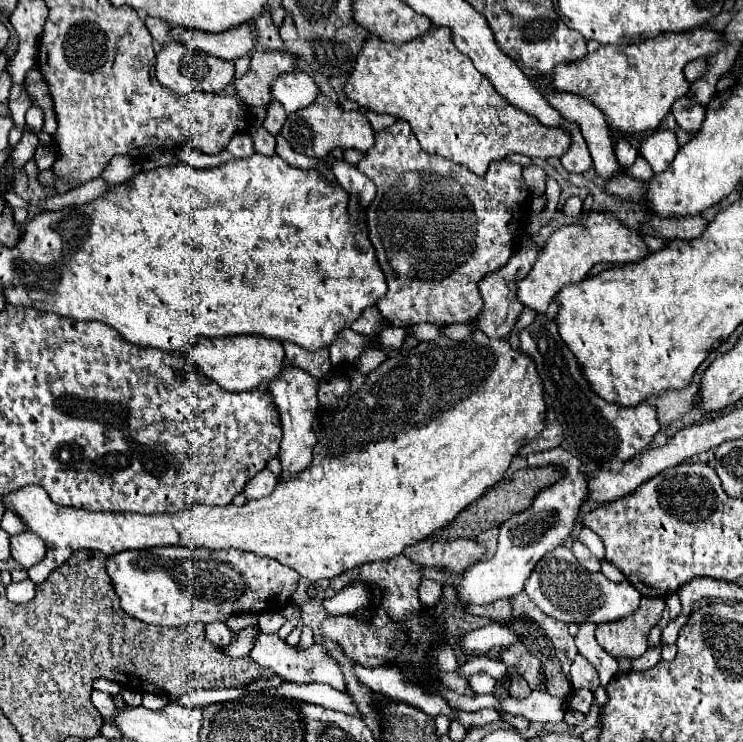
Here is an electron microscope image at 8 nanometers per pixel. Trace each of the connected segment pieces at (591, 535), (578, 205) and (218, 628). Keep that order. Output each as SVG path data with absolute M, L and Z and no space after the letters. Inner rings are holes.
M582 527L580 533L578 533L578 539L580 539L600 561L604 559L604 543L602 543L602 539L600 539L592 529Z
M570 197L566 203L564 203L564 209L562 209L566 215L570 217L580 217L582 215L582 199L580 197Z
M210 623L206 625L206 637L212 645L224 649L238 637L238 633L234 633L226 623Z

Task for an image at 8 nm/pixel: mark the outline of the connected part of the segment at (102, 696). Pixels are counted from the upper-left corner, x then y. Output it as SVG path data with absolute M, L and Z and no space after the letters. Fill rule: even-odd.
M92 691L92 703L94 703L94 707L100 711L100 715L102 717L108 717L110 719L110 715L114 715L114 701L112 701L112 697L108 695L108 693L102 693L102 691Z

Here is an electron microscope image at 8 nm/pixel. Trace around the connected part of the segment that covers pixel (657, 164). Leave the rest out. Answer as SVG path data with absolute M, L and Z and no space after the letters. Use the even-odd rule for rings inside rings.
M658 129L654 135L646 137L646 141L640 145L640 155L650 163L656 175L668 169L668 165L676 157L676 151L678 151L676 135L668 129Z

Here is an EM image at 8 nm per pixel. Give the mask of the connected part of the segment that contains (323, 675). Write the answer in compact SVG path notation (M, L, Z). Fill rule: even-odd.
M258 633L254 637L254 647L250 649L250 659L256 661L260 667L274 671L276 675L284 677L286 681L292 683L328 683L332 687L336 687L338 691L344 691L344 677L342 671L336 667L336 663L326 655L322 645L312 645L304 651L296 651L294 647L290 647L286 641L282 641L276 633L274 635L266 635L266 633Z

